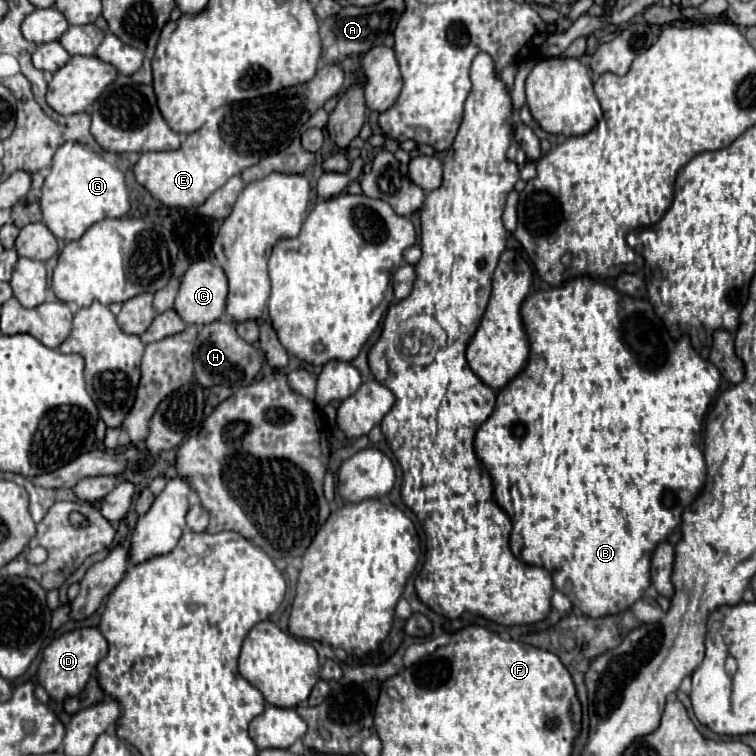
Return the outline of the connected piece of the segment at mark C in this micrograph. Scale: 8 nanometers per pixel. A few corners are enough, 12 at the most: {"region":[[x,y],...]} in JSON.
{"region":[[195,261],[181,279],[175,311],[187,325],[225,313],[227,277]]}

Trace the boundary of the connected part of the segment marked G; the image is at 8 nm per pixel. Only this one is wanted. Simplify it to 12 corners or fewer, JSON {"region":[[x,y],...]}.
{"region":[[73,141],[39,203],[57,239],[131,209],[121,169]]}

